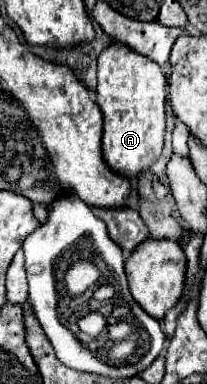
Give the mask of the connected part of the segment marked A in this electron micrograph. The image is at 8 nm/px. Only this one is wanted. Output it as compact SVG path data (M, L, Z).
M112 43L100 53L96 103L104 113L102 157L114 173L136 179L158 161L166 129L166 85L160 65L128 51L122 43Z

